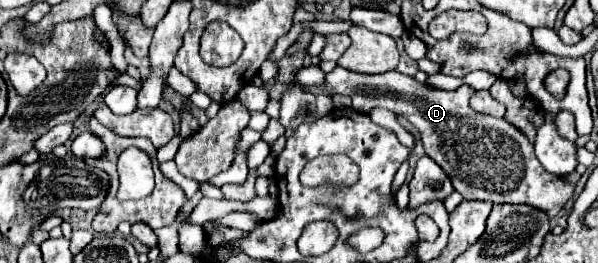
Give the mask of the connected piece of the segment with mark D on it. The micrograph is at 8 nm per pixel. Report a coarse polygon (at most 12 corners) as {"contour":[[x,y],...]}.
{"contour":[[337,66],[315,96],[407,118],[465,200],[529,204],[553,218],[561,178],[505,118],[401,72]]}

